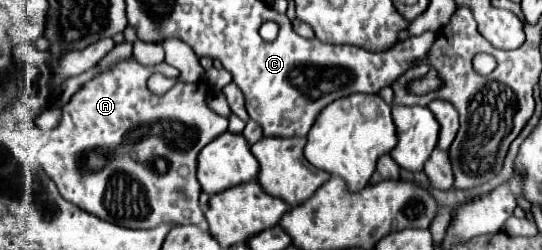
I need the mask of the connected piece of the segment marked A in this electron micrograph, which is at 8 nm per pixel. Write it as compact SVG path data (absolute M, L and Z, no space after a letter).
M131 55L85 83L63 107L59 125L47 133L39 163L67 201L105 221L113 221L113 225L125 225L127 229L153 229L161 223L203 225L205 217L199 207L201 185L195 177L197 155L207 143L227 131L229 121L207 105L207 81L203 81L203 89L201 83L177 81L165 95L153 95L147 89L147 79L153 73L171 79L179 77L179 71L169 63L141 65Z

